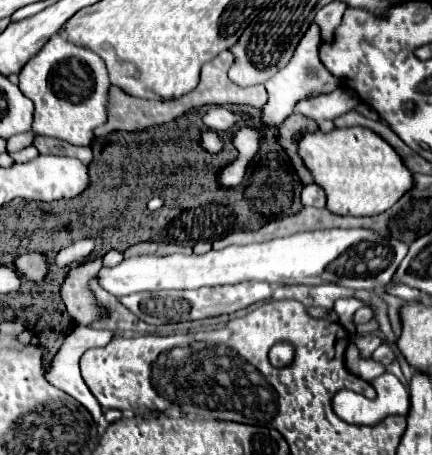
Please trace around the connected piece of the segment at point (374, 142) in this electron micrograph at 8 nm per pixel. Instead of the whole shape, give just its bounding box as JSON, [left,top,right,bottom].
[298,126,412,216]

